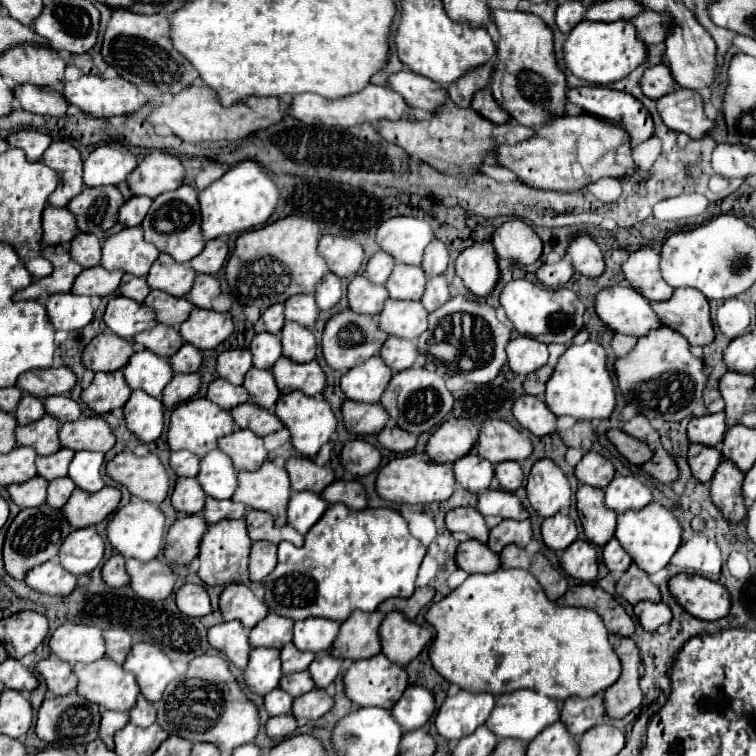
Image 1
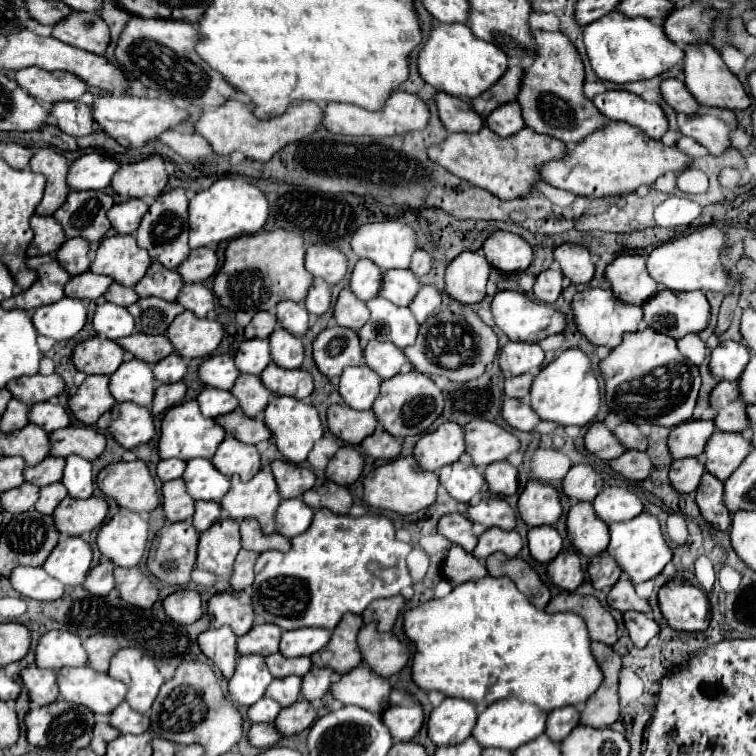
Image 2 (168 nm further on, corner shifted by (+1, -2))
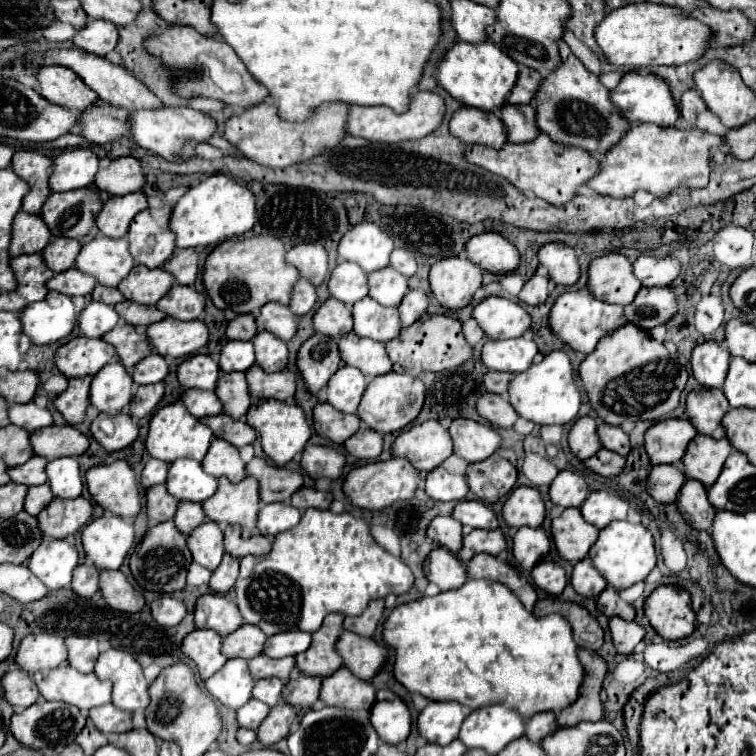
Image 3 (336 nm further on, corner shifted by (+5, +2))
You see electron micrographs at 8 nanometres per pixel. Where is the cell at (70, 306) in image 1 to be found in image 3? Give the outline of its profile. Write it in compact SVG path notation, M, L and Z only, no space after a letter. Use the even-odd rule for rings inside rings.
M49 291L43 301L25 307L21 317L23 333L27 333L29 339L37 345L55 343L73 331L77 315L79 313L69 295Z

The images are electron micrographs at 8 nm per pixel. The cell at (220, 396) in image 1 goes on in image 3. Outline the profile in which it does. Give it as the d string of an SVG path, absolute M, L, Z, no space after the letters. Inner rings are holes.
M187 389L181 399L185 405L189 405L189 413L193 413L197 419L207 415L219 415L223 411L223 403L215 395L215 391Z

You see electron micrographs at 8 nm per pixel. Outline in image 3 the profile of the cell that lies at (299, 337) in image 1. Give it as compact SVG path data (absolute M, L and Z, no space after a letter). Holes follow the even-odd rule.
M259 331L253 337L253 345L255 345L257 363L265 367L265 371L273 373L273 371L283 371L287 367L287 361L289 361L287 343L277 339L277 335L269 331Z

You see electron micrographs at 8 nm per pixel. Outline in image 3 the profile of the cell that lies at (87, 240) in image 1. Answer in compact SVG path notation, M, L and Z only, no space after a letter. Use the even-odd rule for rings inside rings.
M57 237L45 247L43 259L45 259L45 265L49 269L53 269L55 273L61 273L61 271L71 269L75 265L79 251L81 251L81 245L79 245L77 239Z

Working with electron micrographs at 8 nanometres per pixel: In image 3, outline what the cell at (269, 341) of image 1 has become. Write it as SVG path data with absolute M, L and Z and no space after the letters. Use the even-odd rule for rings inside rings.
M229 341L219 359L221 371L247 371L255 363L255 349L251 341Z

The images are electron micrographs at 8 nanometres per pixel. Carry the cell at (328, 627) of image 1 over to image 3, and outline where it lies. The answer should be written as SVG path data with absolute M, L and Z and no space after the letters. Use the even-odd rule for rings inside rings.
M285 631L269 637L269 643L265 643L265 655L269 657L287 657L287 655L299 655L307 651L311 645L311 633L305 631Z

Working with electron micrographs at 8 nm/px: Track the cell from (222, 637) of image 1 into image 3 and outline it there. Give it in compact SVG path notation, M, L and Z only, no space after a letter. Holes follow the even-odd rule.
M195 629L183 639L183 653L195 661L203 679L209 679L215 671L219 671L227 657L221 653L223 639L219 633L211 629Z

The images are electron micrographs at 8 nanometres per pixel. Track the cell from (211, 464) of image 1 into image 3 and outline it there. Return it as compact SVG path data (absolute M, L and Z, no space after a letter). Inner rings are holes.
M177 459L171 463L169 467L169 475L167 475L167 489L173 497L177 497L179 501L187 499L187 501L197 501L203 503L205 499L209 499L215 491L217 491L217 479L209 473L203 471L201 463L195 459Z

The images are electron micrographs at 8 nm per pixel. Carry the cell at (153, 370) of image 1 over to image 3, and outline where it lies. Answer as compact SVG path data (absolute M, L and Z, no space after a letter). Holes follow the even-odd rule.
M119 361L105 365L91 383L91 405L103 413L125 411L133 399L135 381Z

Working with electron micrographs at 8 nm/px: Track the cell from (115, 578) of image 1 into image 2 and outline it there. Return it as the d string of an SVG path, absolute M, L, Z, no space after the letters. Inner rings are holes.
M101 561L97 567L93 567L87 575L87 581L83 585L89 593L105 597L113 587L115 587L115 579L113 579L113 563L111 561Z

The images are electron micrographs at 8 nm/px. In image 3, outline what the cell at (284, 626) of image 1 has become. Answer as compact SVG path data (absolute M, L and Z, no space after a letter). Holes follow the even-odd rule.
M241 625L233 635L227 635L223 639L223 651L227 659L233 657L243 657L243 659L253 659L263 653L267 635L257 627L257 625Z

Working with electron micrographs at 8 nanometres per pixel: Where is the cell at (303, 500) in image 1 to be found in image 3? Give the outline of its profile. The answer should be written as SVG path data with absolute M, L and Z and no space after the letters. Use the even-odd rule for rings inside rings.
M269 503L263 505L257 519L257 529L261 535L275 537L281 531L295 527L301 521L301 513L285 503Z

